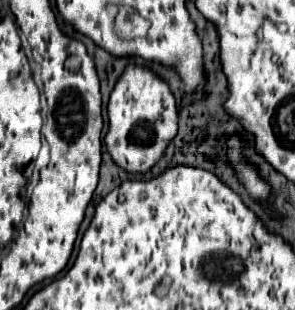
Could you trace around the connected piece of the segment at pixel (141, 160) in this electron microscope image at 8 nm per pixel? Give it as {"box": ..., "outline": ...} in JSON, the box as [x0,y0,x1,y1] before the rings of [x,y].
{"box":[105,63,177,173],"outline":[[[131,63],[123,69],[109,97],[109,133],[105,147],[113,161],[129,173],[149,171],[165,153],[169,141],[177,135],[177,105],[169,85],[149,67]]]}

